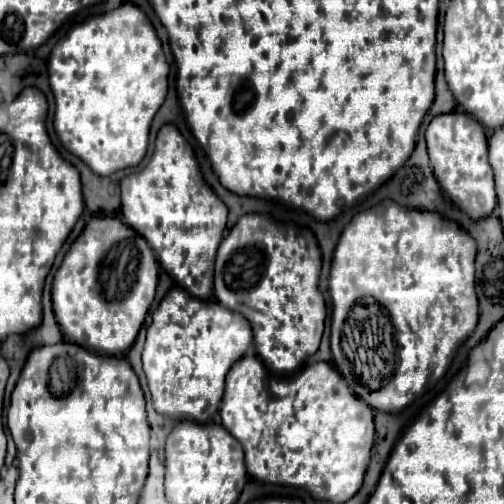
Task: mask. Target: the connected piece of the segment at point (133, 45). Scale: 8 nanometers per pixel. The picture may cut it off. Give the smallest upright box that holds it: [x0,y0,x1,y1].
[49,2,167,176]

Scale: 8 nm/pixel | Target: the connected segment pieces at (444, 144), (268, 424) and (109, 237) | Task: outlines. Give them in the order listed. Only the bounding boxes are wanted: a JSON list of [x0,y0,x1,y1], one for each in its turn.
[[425,112,497,220],[219,356,375,502],[53,218,159,356]]

